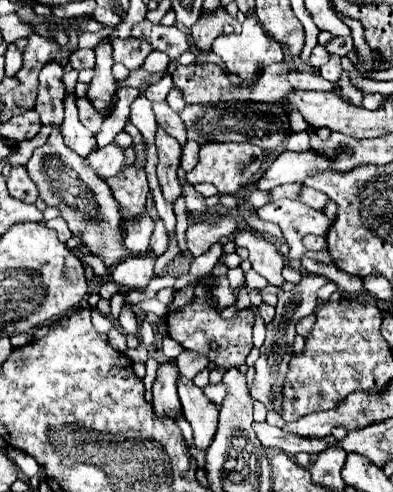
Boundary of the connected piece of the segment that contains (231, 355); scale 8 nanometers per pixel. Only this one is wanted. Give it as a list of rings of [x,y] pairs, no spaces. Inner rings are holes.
[[[188,286],[176,292],[168,314],[166,314],[166,324],[168,324],[168,334],[180,342],[186,350],[192,352],[200,352],[206,354],[210,358],[210,362],[214,362],[218,368],[234,368],[234,366],[242,366],[248,352],[252,350],[252,326],[254,326],[254,314],[250,308],[242,310],[236,318],[232,320],[224,320],[222,316],[218,316],[216,310],[210,310],[206,306],[208,300],[208,288],[206,286]],[[216,342],[218,350],[212,350],[210,344]]]

